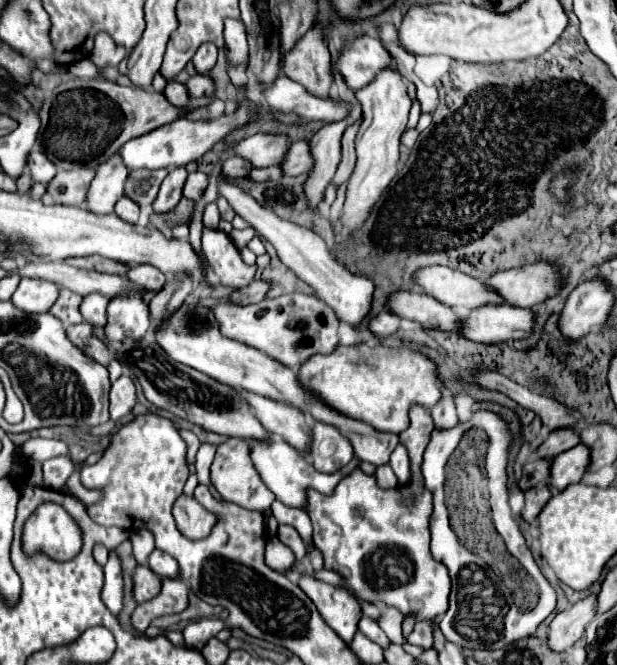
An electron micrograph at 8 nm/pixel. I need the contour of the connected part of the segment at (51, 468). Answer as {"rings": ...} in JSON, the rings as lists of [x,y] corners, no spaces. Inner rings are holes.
{"rings":[[[63,456],[43,462],[43,486],[61,490],[65,480],[71,476],[73,470],[75,470],[73,462],[69,458],[63,458]]]}

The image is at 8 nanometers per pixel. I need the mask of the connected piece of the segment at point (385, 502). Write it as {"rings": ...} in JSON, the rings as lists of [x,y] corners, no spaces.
{"rings":[[[413,406],[409,416],[411,416],[409,428],[399,434],[401,444],[407,448],[411,460],[411,478],[407,484],[399,484],[391,490],[381,490],[375,484],[373,476],[361,470],[353,470],[351,474],[341,478],[331,496],[317,496],[315,492],[309,492],[307,514],[313,522],[313,544],[323,552],[325,568],[339,572],[347,582],[347,586],[353,588],[353,592],[361,600],[393,604],[395,608],[401,610],[401,614],[417,614],[421,620],[431,620],[447,612],[451,578],[447,574],[445,564],[433,560],[429,552],[429,516],[433,512],[433,496],[423,484],[421,462],[423,462],[423,452],[431,440],[433,420],[429,416],[429,410],[421,406]]]}

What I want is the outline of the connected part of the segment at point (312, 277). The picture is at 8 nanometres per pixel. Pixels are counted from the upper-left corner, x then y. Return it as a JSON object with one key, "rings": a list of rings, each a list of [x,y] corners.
{"rings":[[[219,176],[217,184],[219,184],[221,196],[227,198],[227,202],[235,208],[235,212],[239,216],[243,216],[257,230],[257,234],[261,234],[265,240],[269,240],[275,246],[281,262],[285,266],[289,266],[303,282],[307,282],[317,292],[317,296],[335,310],[339,320],[343,320],[347,324],[357,324],[369,314],[371,296],[373,296],[373,282],[369,278],[351,274],[345,266],[335,262],[335,258],[329,254],[327,244],[315,232],[275,216],[271,210],[261,208],[261,204],[257,204],[257,200],[253,200],[245,190],[233,186],[231,180],[221,180],[221,176]]]}

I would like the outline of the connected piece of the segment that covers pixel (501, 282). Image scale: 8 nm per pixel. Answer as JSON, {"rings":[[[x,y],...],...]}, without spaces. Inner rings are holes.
{"rings":[[[549,262],[537,266],[521,266],[511,270],[501,270],[483,280],[495,294],[499,294],[505,304],[531,308],[553,296],[561,284],[561,272]]]}

